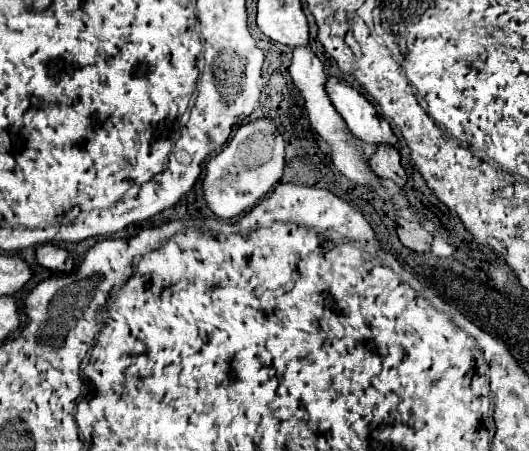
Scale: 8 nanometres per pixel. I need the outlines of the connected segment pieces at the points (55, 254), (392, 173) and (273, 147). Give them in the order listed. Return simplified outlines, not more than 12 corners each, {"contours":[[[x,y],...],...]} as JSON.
{"contours":[[[52,244],[36,248],[36,262],[72,272],[74,256]],[[378,146],[370,158],[380,178],[400,188],[408,176],[400,164],[400,154]],[[272,120],[240,126],[206,162],[208,210],[232,220],[284,168]]]}

